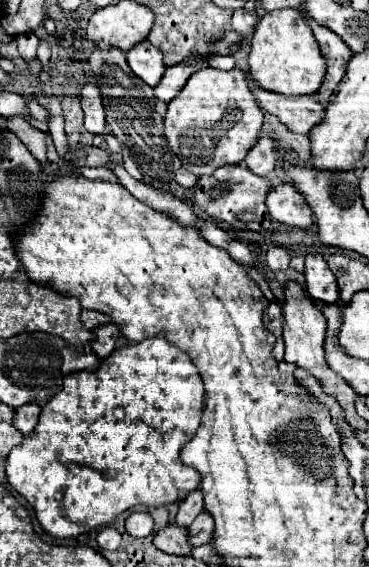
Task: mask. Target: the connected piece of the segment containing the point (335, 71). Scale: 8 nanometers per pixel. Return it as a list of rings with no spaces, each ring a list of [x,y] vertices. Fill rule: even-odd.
[[[313,21],[311,29],[313,29],[313,35],[315,35],[315,39],[317,39],[319,47],[321,47],[321,53],[325,57],[325,61],[327,61],[327,77],[325,77],[319,93],[317,93],[317,101],[319,103],[327,103],[329,97],[331,97],[331,93],[335,91],[337,83],[343,79],[343,75],[347,71],[347,63],[349,63],[349,59],[351,59],[353,53],[327,27],[321,27],[321,25],[317,25]]]

